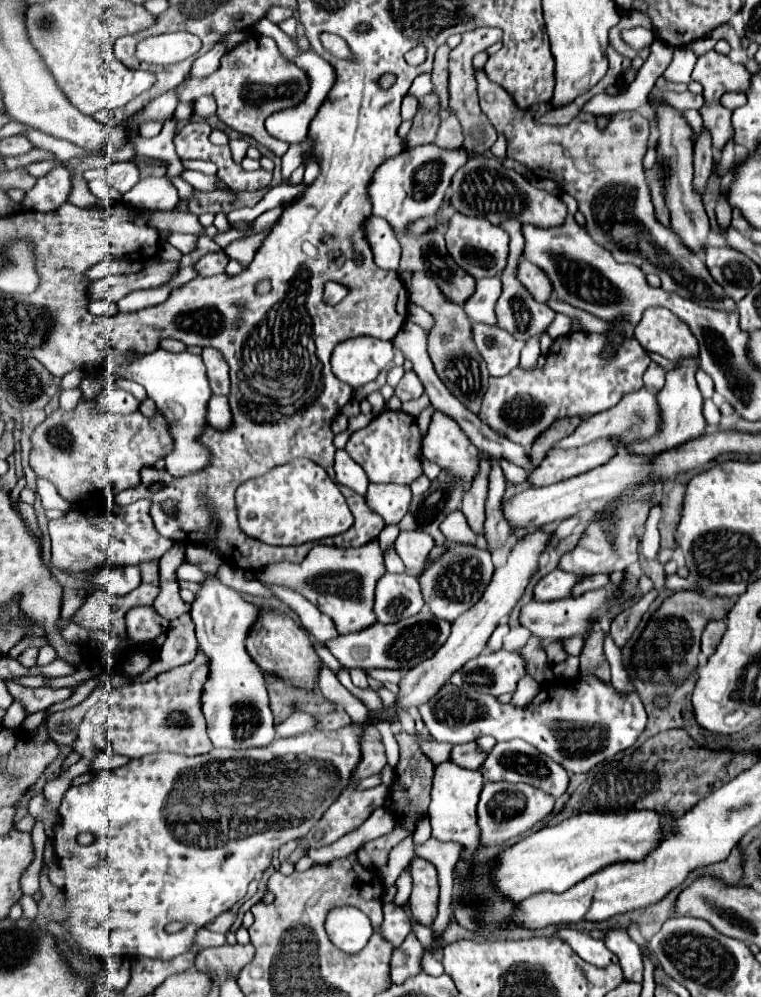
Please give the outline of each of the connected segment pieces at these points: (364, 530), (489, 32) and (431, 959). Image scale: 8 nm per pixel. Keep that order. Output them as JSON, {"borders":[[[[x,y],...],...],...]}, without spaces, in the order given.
{"borders":[[[[338,485],[338,489],[342,491],[342,495],[346,497],[348,501],[348,507],[354,515],[354,525],[346,531],[346,533],[340,533],[338,537],[326,537],[322,541],[318,541],[320,545],[328,545],[328,547],[360,547],[360,545],[366,545],[368,541],[372,541],[374,537],[378,537],[378,533],[382,531],[384,527],[384,521],[382,517],[378,517],[364,501],[362,495],[354,493],[352,489],[344,487],[344,485]]],[[[482,27],[482,29],[474,29],[474,31],[466,31],[462,35],[462,43],[450,51],[450,103],[448,107],[454,111],[454,115],[458,117],[462,131],[464,131],[464,147],[468,153],[486,153],[492,143],[496,141],[496,129],[490,125],[488,117],[480,111],[478,105],[478,93],[476,93],[476,81],[474,81],[474,73],[472,73],[472,57],[484,49],[488,49],[492,43],[502,39],[502,31],[500,29],[492,29],[492,27]]],[[[424,953],[422,969],[424,969],[424,973],[428,973],[428,975],[432,975],[432,977],[438,977],[438,975],[442,975],[442,973],[444,973],[442,963],[440,963],[434,955],[430,955],[430,953]]]]}

